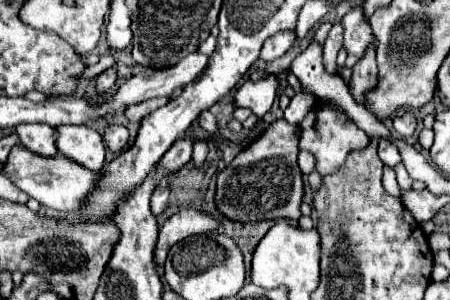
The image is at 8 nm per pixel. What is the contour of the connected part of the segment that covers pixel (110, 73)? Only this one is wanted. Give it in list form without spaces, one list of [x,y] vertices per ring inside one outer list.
[[[108,68],[106,72],[102,72],[102,74],[96,78],[98,92],[100,92],[100,94],[104,94],[106,90],[110,90],[110,88],[116,84],[116,78],[118,78],[118,74],[116,74],[116,68]]]

